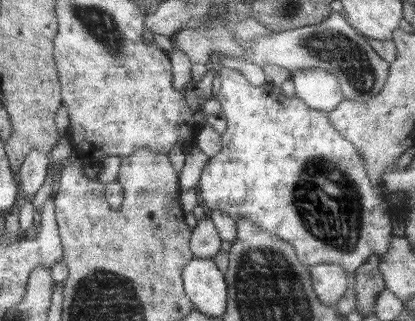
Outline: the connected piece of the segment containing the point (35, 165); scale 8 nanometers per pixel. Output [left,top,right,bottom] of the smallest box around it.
[19,150,51,201]

